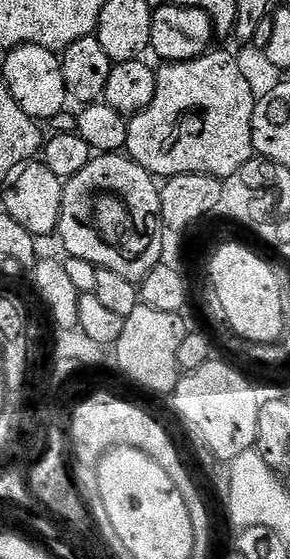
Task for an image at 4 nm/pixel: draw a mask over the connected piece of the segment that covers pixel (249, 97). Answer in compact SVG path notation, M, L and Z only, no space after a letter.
M211 49L187 62L168 62L157 67L156 96L152 96L152 104L148 108L129 119L125 148L128 157L149 174L162 180L181 174L206 174L224 179L255 157L252 116L256 93L250 87L241 64L232 55L218 49Z

